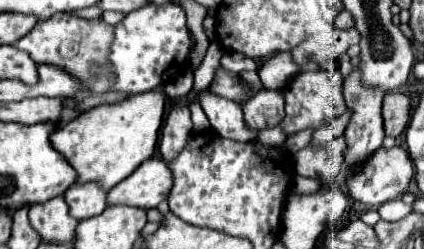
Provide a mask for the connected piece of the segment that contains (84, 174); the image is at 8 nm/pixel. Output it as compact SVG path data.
M162 89L130 95L118 103L104 103L80 113L68 125L56 129L50 141L76 169L78 183L98 181L108 191L132 175L142 161L154 155L164 117L164 103L166 95Z

